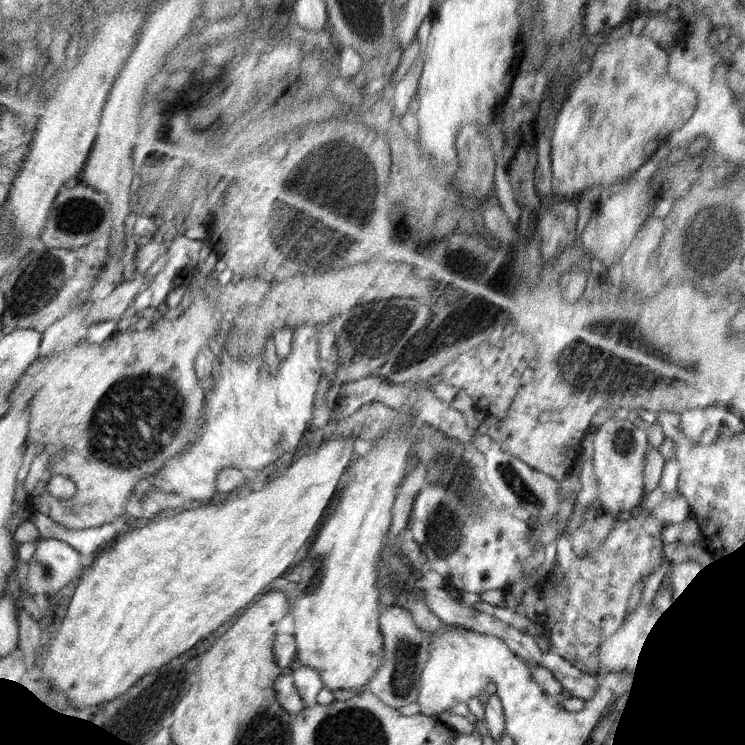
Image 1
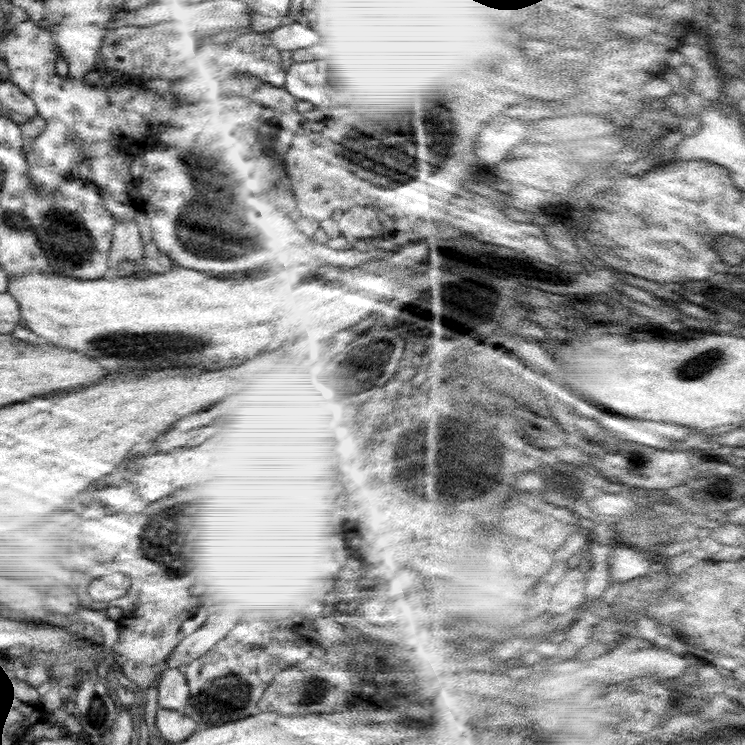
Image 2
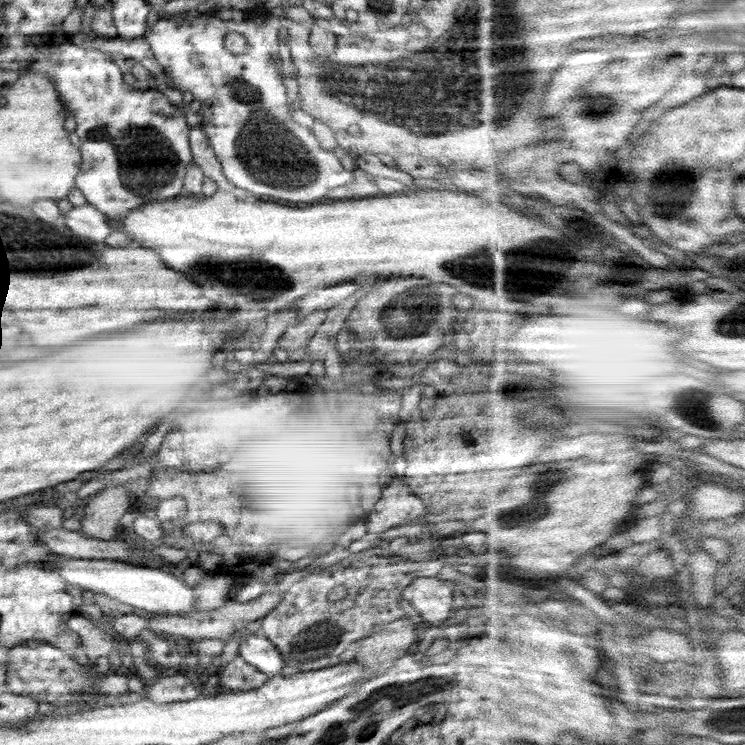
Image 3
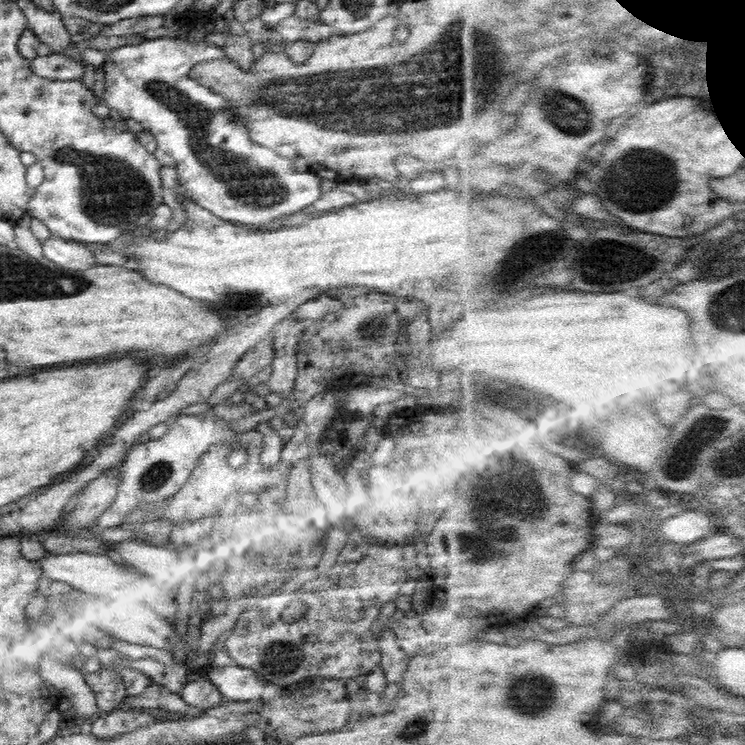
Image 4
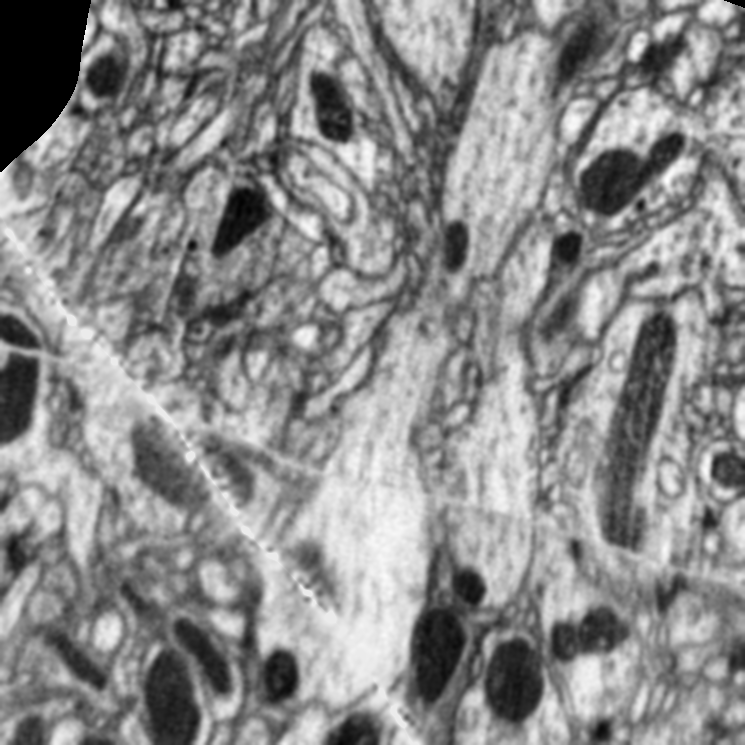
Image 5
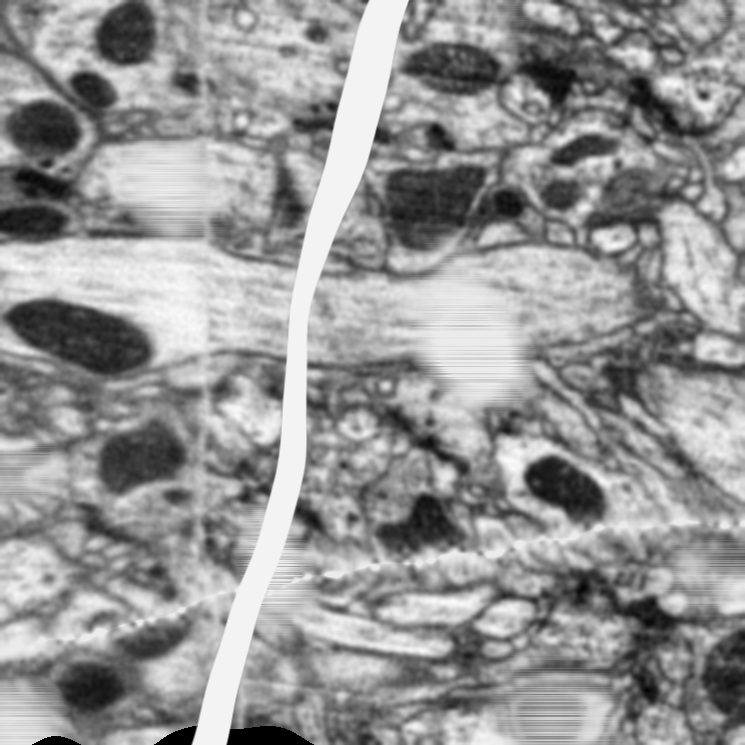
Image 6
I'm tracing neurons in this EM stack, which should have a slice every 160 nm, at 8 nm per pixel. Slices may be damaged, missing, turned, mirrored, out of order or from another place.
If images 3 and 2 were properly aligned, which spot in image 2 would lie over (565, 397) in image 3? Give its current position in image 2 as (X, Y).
(493, 438)

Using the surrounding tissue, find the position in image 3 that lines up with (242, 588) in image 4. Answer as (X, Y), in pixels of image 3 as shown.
(289, 574)

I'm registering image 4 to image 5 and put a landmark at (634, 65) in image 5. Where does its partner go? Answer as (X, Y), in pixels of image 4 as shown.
(14, 226)

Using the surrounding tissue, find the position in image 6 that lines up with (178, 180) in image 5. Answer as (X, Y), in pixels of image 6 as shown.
(470, 595)

